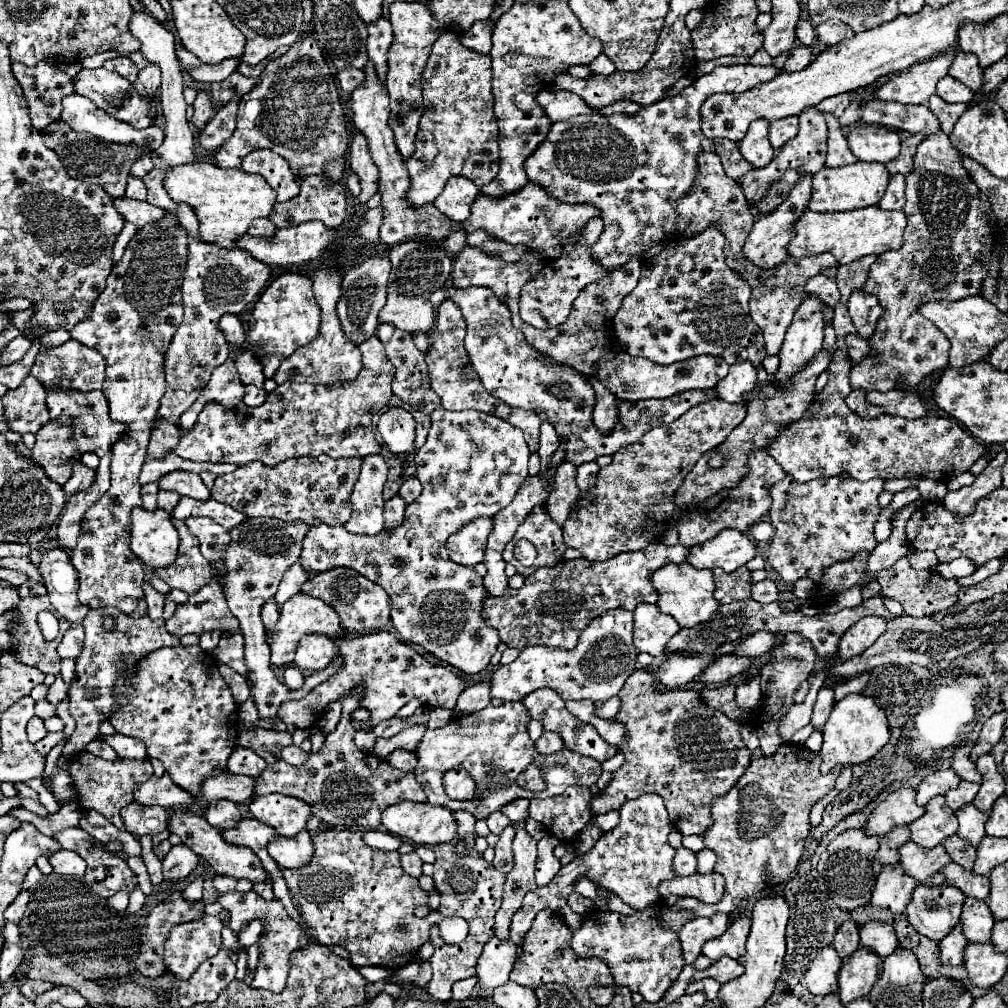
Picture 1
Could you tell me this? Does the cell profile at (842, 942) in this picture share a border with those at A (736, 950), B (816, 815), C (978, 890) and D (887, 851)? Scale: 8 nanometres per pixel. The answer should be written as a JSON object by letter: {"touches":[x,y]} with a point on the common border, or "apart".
{"A":"apart","B":"apart","C":"apart","D":"apart"}

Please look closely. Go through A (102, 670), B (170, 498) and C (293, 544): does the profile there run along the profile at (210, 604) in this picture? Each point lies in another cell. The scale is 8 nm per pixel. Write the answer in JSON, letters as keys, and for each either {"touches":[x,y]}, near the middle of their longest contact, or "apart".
{"A":{"touches":[168,630]},"B":"apart","C":{"touches":[230,609]}}

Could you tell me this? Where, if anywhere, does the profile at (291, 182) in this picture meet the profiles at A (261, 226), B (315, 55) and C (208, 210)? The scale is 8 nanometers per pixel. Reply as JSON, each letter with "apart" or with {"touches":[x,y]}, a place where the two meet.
{"A":"apart","B":{"touches":[278,154]},"C":{"touches":[264,180]}}

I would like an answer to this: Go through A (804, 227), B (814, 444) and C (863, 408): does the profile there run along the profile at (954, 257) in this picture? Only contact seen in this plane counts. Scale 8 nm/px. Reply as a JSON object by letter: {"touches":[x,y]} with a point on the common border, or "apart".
{"A":{"touches":[902,236]},"B":{"touches":[849,378]},"C":{"touches":[859,390]}}

